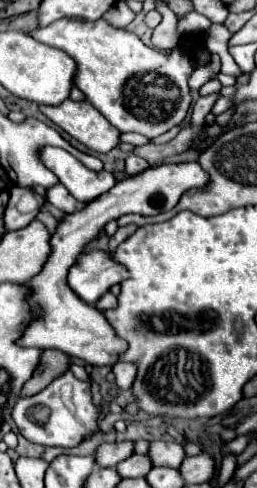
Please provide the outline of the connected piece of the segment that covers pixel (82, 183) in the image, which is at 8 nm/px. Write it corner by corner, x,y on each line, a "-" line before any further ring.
53,146
43,148
41,160
79,202
91,202
109,188
113,188
115,184
111,172
107,170
93,172
87,166
83,166
75,156
71,156
61,148

